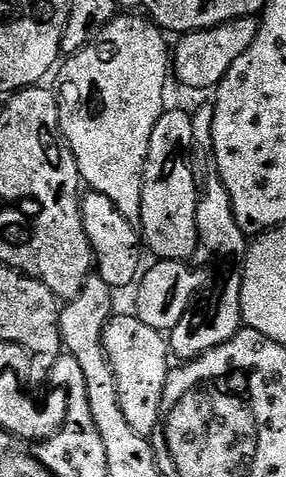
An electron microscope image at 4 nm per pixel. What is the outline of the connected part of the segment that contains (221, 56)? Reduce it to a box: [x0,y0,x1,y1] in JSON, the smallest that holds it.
[170,16,260,89]

